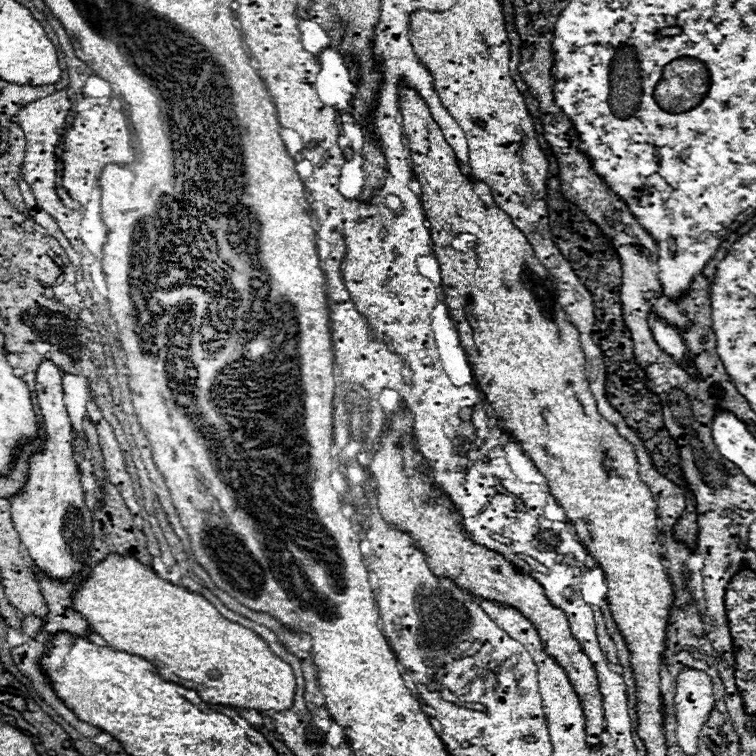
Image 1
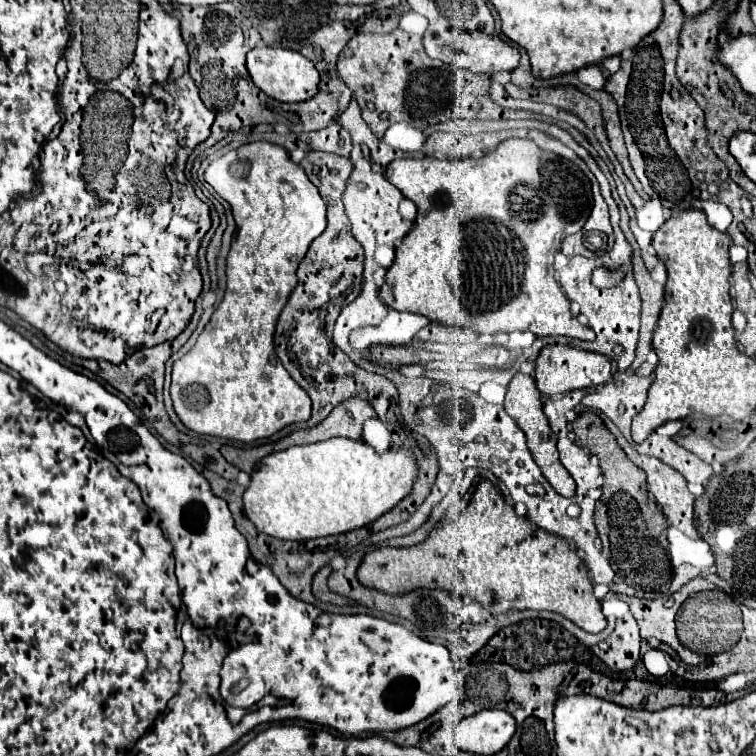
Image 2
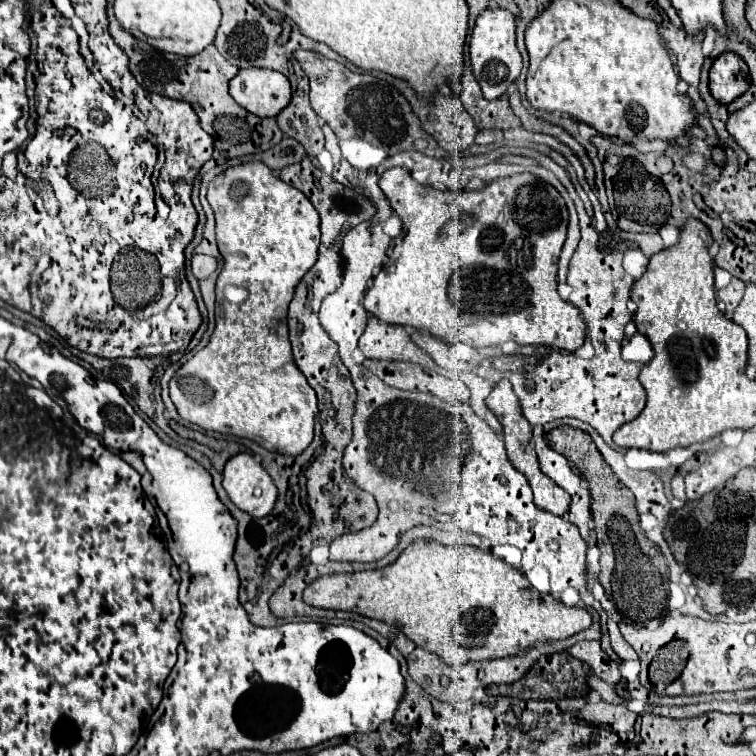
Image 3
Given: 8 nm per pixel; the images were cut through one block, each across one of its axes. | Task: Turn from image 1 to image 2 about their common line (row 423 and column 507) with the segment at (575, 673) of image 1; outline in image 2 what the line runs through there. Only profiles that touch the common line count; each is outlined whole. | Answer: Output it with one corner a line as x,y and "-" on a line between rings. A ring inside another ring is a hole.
516,374
516,376
512,378
512,382
510,382
510,386
508,386
504,406
506,406
506,412
508,412
508,414
518,422
518,426
524,430
524,434
526,434
526,438
528,438
528,448
530,448
530,452
532,452
532,456
534,456
534,462
536,462
538,468
542,470
544,478
552,484
552,488
554,488
558,494
562,494
562,496
566,496
566,498
574,496
576,484
574,484
572,476
568,474
568,470
562,466
562,462
558,460
558,450
556,450
556,440
558,440
558,438
556,438
556,434
552,432
550,422
548,422
548,418
546,418
546,414
544,414
544,410
542,410
542,408
544,408
542,396
540,396
540,392
538,392
538,388
536,388
534,378
528,376
528,374

